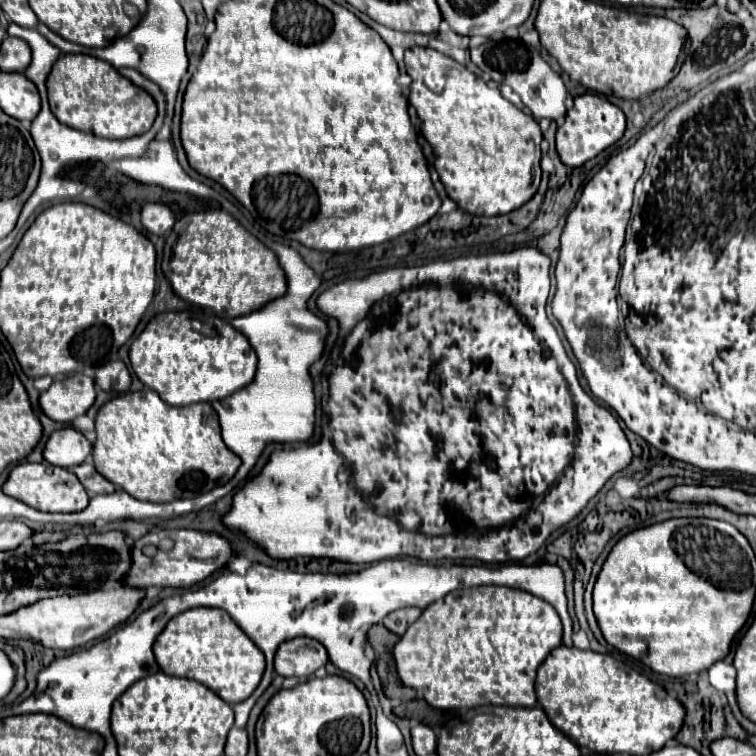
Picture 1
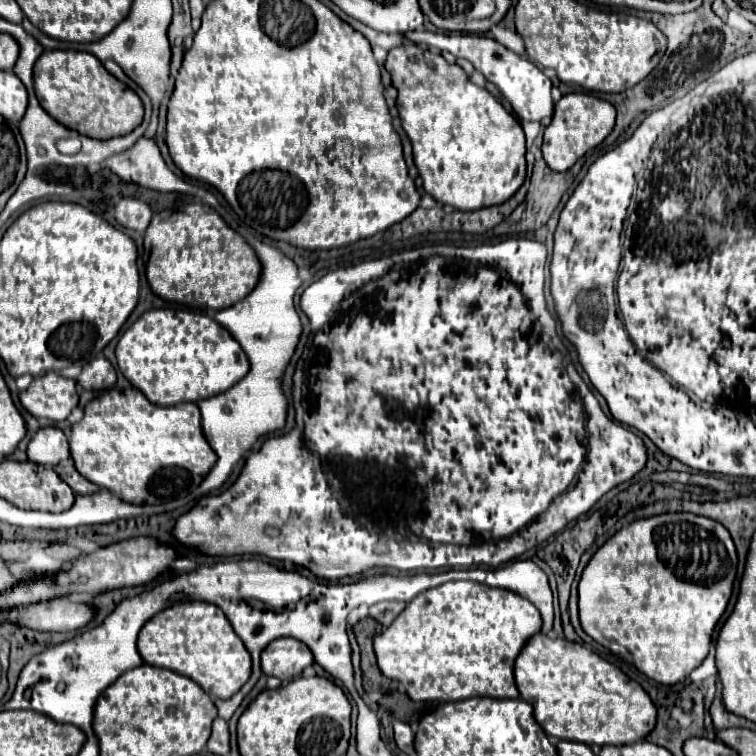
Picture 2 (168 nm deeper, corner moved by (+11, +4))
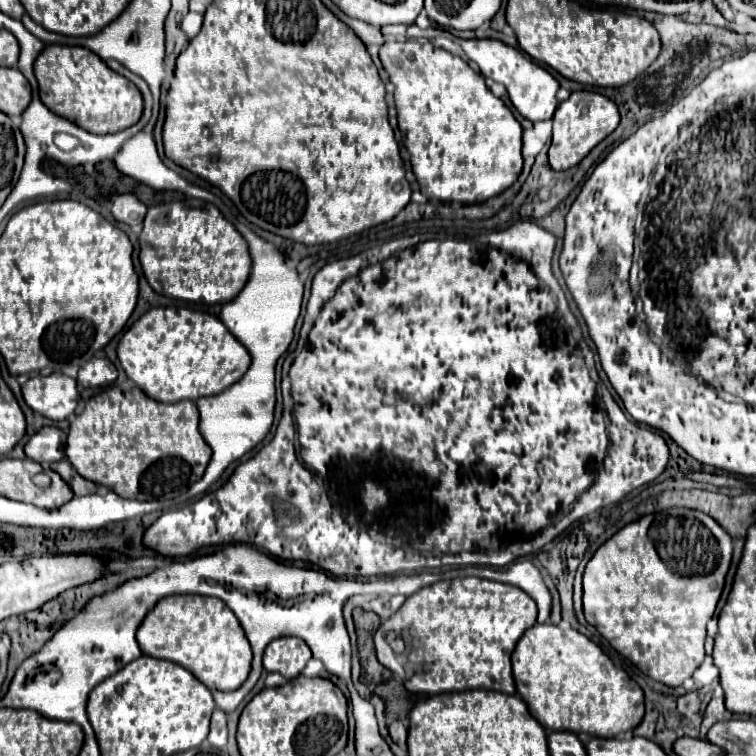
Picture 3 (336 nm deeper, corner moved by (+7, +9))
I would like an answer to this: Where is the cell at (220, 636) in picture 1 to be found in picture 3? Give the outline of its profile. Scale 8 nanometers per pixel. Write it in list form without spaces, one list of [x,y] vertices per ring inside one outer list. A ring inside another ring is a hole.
[[[168,596],[148,612],[136,632],[142,654],[176,662],[192,672],[206,688],[236,690],[250,674],[252,650],[246,634],[228,606],[210,596]]]

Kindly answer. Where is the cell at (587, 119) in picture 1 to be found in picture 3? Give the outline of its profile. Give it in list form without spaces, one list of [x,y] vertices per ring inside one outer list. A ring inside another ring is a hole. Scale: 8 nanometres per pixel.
[[[592,90],[572,92],[570,98],[562,102],[554,114],[554,132],[552,132],[552,144],[548,150],[550,166],[554,170],[568,170],[576,166],[596,144],[600,144],[608,134],[616,130],[618,122],[620,122],[618,106],[610,98]]]

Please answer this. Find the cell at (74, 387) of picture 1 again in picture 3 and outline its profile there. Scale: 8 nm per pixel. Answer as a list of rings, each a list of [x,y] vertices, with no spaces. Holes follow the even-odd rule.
[[[58,372],[30,378],[22,386],[22,396],[34,412],[54,422],[66,420],[78,402],[76,380]]]

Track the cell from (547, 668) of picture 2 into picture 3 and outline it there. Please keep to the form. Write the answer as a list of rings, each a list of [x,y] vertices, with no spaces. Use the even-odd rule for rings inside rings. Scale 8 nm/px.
[[[534,624],[532,628],[528,628],[528,632],[524,632],[522,640],[516,644],[516,648],[512,652],[512,676],[514,676],[516,692],[528,704],[528,710],[532,712],[532,716],[536,716],[536,720],[540,720],[540,724],[544,724],[544,728],[548,728],[548,730],[568,730],[568,732],[574,732],[574,734],[590,734],[590,736],[598,736],[598,738],[614,738],[620,732],[628,732],[628,730],[636,728],[640,724],[640,720],[644,718],[644,694],[638,688],[638,684],[622,668],[616,668],[614,662],[602,652],[602,648],[598,644],[594,644],[584,634],[580,634],[580,632],[572,630],[572,628],[570,630],[560,630],[554,624]]]

